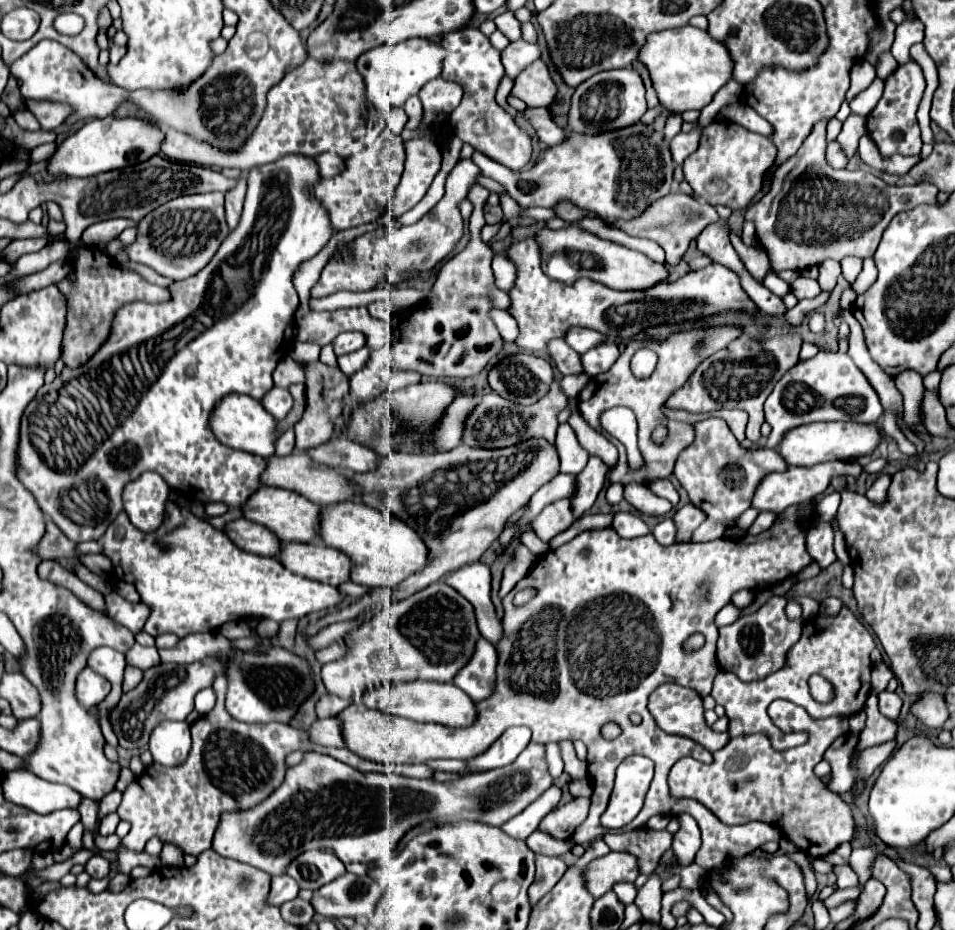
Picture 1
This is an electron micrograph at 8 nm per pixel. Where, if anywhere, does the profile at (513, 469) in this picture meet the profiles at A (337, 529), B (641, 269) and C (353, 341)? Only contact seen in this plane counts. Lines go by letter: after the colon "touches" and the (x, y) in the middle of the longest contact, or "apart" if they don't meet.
A: touches (414, 530)
B: apart
C: apart

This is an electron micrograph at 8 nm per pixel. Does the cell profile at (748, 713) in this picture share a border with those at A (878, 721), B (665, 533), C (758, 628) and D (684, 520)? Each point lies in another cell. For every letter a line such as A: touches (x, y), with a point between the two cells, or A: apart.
A: touches (865, 701)
B: apart
C: touches (773, 672)
D: apart

